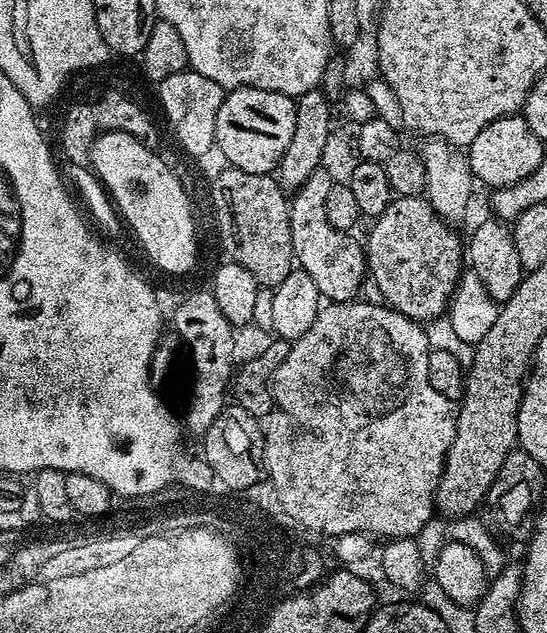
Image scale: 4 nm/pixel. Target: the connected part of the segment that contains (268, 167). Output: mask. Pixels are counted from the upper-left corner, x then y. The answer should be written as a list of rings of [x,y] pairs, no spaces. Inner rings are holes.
[[[235,88],[225,93],[223,106],[219,106],[217,119],[216,147],[226,156],[228,163],[239,170],[247,170],[251,174],[272,173],[283,158],[283,150],[291,143],[291,133],[295,131],[296,99],[287,94],[279,94],[275,90],[262,88]]]

